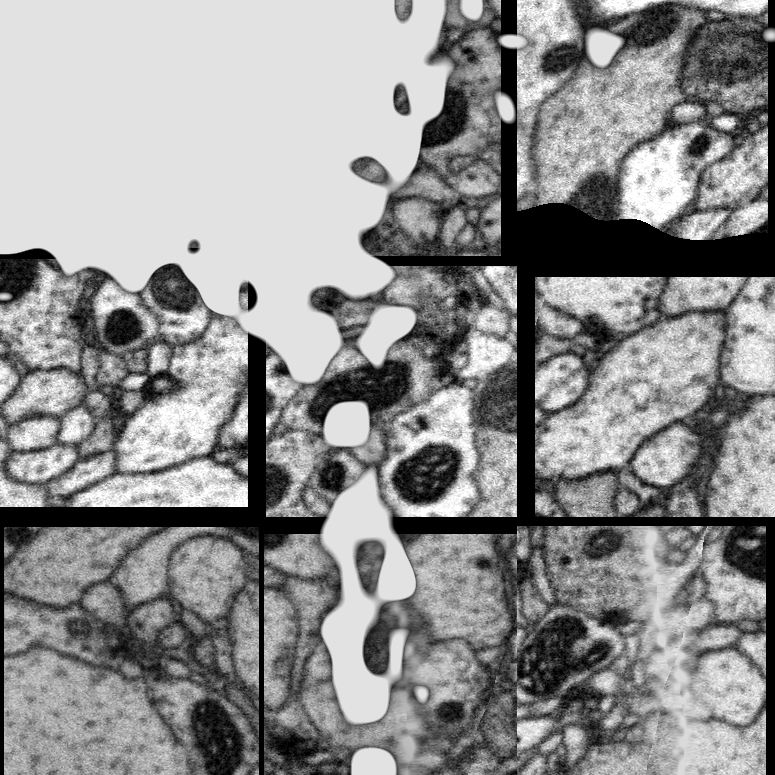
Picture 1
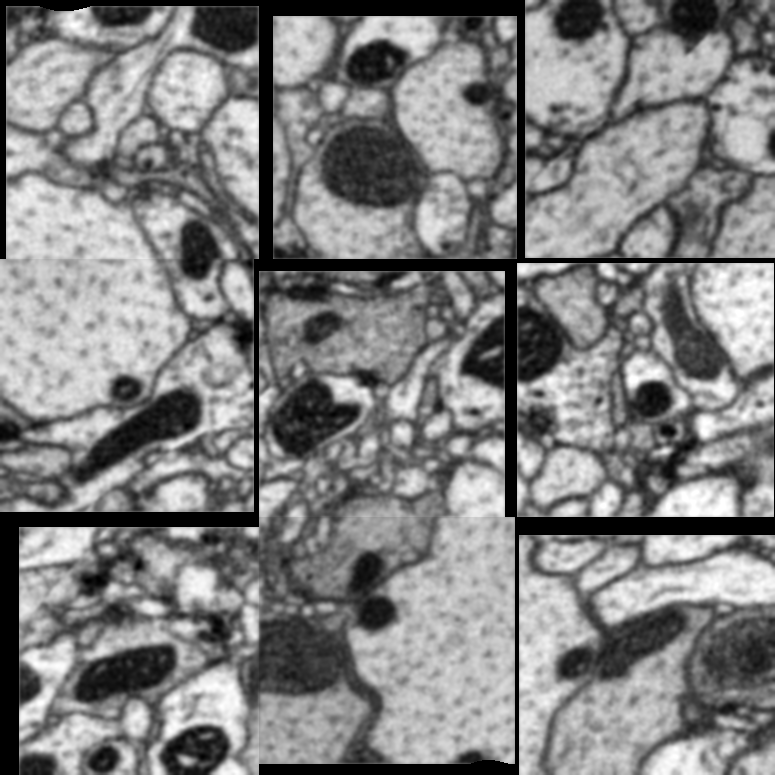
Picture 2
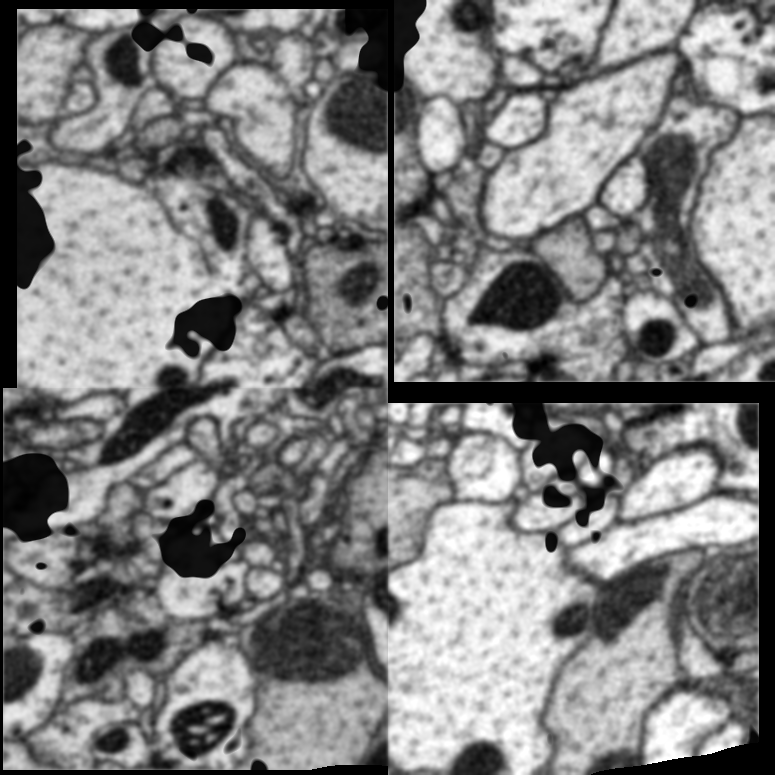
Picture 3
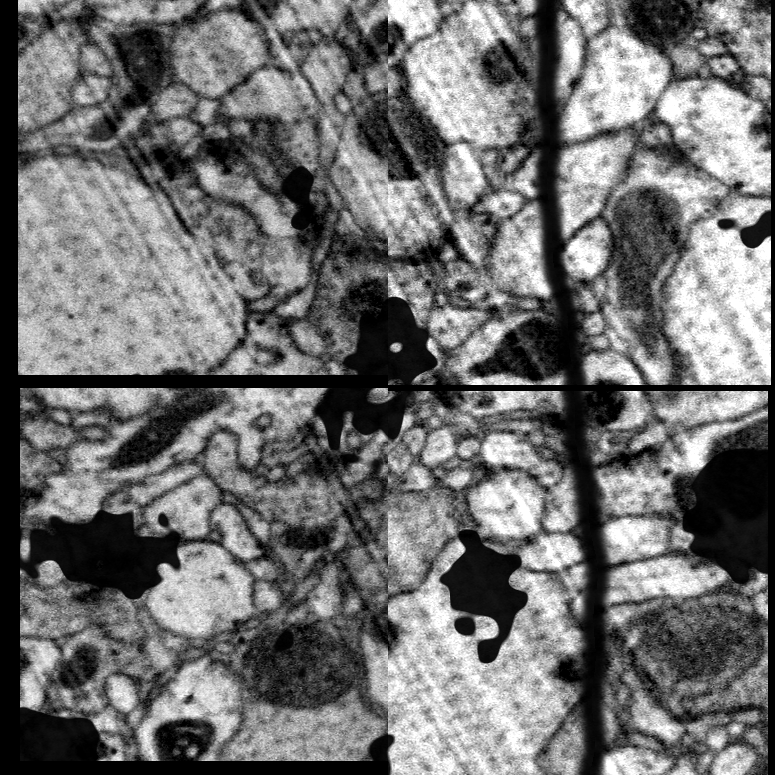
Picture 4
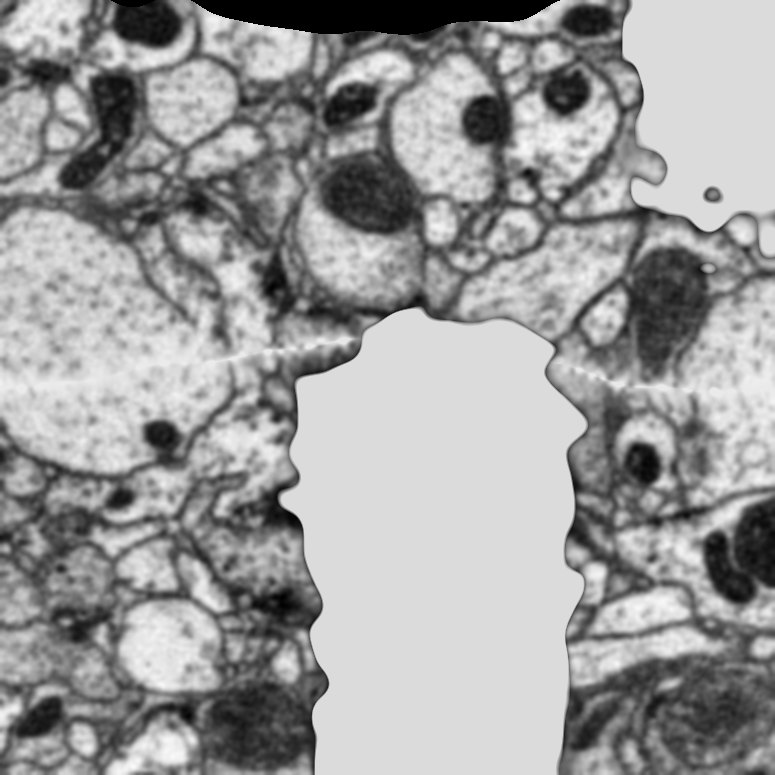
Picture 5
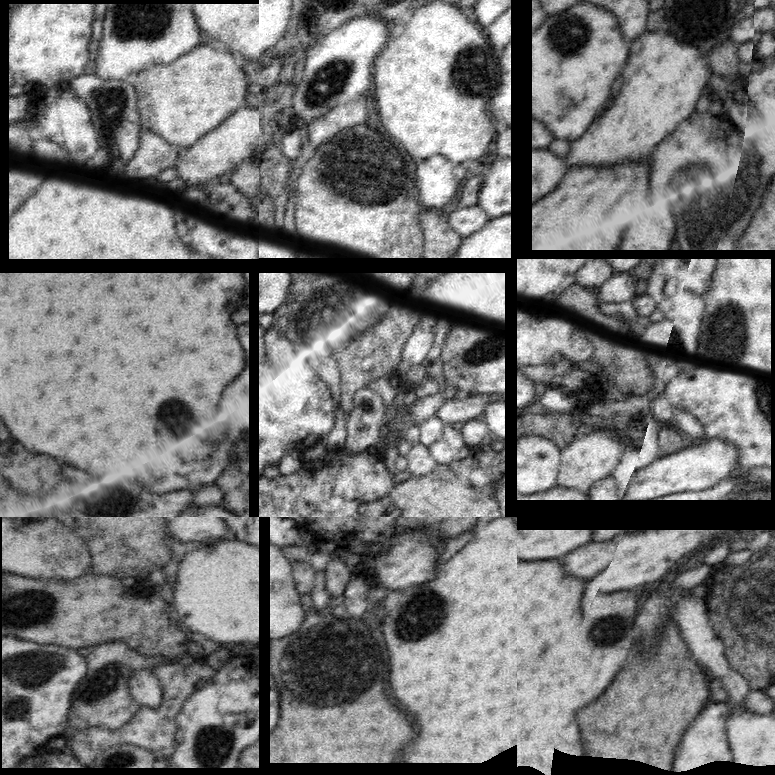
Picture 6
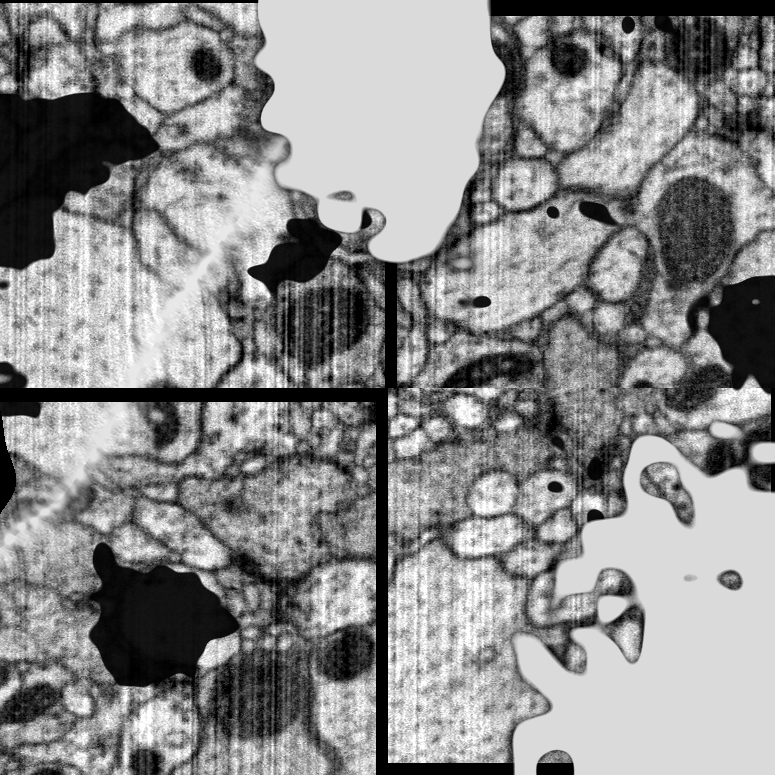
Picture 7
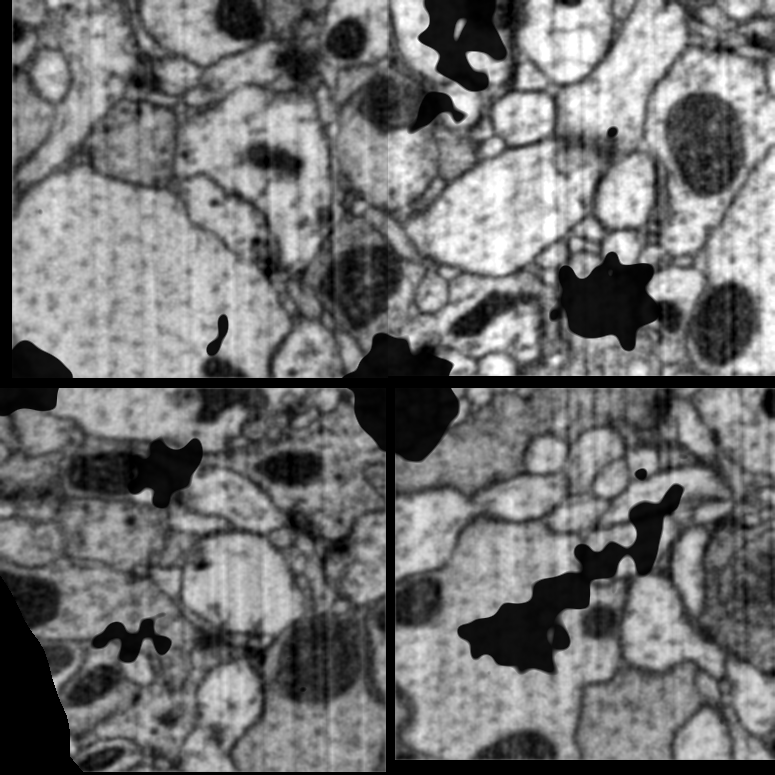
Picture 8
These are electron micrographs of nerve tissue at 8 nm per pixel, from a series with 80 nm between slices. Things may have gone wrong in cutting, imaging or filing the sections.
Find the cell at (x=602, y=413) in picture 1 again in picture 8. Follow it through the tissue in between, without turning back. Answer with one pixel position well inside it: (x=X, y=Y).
(x=501, y=214)

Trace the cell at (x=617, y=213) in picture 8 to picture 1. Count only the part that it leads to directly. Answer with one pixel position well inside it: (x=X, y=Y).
(x=666, y=459)

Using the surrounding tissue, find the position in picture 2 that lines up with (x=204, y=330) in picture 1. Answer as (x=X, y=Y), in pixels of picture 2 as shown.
(x=734, y=402)

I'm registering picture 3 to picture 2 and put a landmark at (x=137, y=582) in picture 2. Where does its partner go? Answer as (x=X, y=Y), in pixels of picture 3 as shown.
(x=134, y=558)

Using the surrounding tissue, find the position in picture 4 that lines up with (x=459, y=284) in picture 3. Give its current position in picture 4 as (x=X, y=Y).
(x=469, y=331)

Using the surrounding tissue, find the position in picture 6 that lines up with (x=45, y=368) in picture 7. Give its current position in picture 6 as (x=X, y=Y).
(x=65, y=379)

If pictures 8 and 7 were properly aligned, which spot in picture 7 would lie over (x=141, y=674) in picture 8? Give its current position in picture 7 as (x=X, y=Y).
(x=75, y=701)

